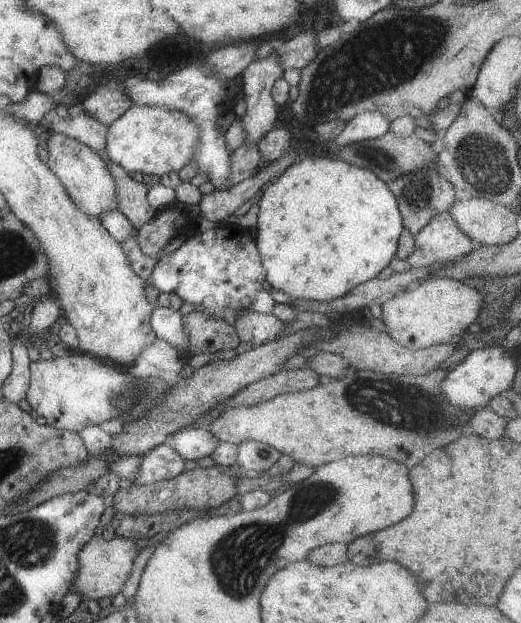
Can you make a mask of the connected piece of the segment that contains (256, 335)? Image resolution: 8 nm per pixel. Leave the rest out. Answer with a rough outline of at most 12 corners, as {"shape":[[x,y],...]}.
{"shape":[[239,310],[233,327],[254,347],[276,339],[284,323],[272,314]]}

